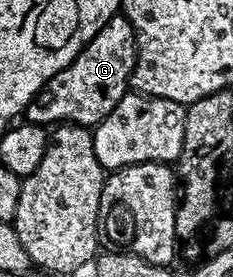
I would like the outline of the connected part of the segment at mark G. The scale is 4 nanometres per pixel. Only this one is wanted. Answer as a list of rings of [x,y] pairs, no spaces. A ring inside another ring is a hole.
[[[115,16],[43,88],[43,96],[29,103],[24,121],[72,124],[92,128],[101,123],[130,89],[129,77],[137,63],[137,37],[124,16]],[[45,94],[45,98],[44,98]]]

